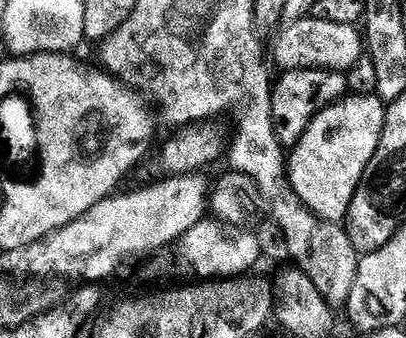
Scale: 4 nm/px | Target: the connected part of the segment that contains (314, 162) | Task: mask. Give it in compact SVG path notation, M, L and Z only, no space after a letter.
M348 95L343 100L330 105L328 109L321 110L311 120L305 135L301 135L301 139L293 146L299 150L299 153L296 153L293 148L290 150L289 155L295 159L295 169L319 169L319 205L323 205L323 211L319 217L324 222L339 223L346 218L347 212L344 211L343 205L351 205L355 193L368 176L375 161L375 153L379 150L386 122L387 109L378 96L354 97L354 95Z

